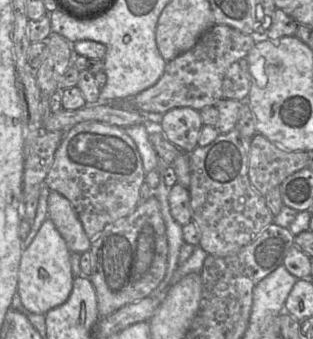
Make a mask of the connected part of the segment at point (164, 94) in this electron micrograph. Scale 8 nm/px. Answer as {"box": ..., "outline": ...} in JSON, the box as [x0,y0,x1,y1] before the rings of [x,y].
{"box":[127,24,254,113],"outline":[[[215,24],[191,49],[168,61],[159,80],[127,100],[131,105],[127,107],[135,107],[140,112],[165,113],[176,107],[191,107],[200,111],[205,106],[216,106],[224,98],[222,84],[227,69],[232,63],[245,58],[254,44],[251,35],[225,24]]]}

